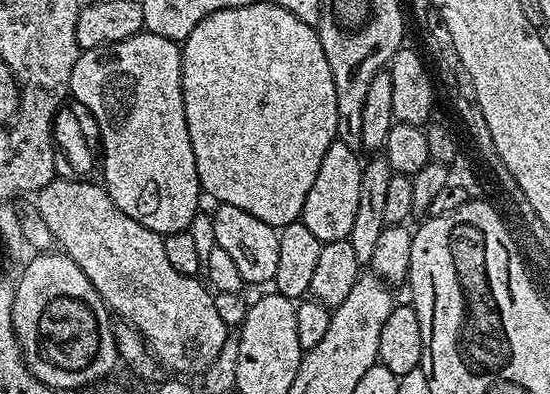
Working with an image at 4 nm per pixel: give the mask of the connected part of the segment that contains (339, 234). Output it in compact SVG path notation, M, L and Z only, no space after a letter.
M334 141L323 157L323 165L319 165L319 173L316 174L315 182L304 202L301 221L323 245L348 238L353 227L359 205L359 185L363 170L362 160L357 158L358 152L347 149L347 145L340 141Z

